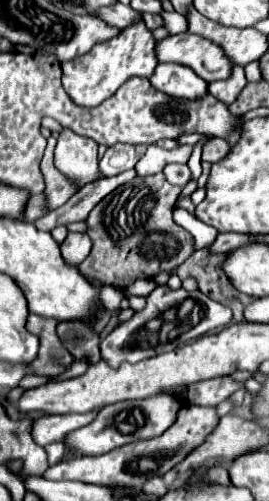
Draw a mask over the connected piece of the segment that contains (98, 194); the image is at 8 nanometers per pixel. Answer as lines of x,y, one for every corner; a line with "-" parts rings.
127,170
123,174
111,176
111,178
103,178
101,182
93,182
89,186
85,186
85,190
79,190
75,196
71,196
61,208
41,216
39,220
35,220
35,226
51,232
57,226
67,226
71,222
85,222
89,212
115,188
119,188
121,184
129,182
131,178
135,178
135,170

